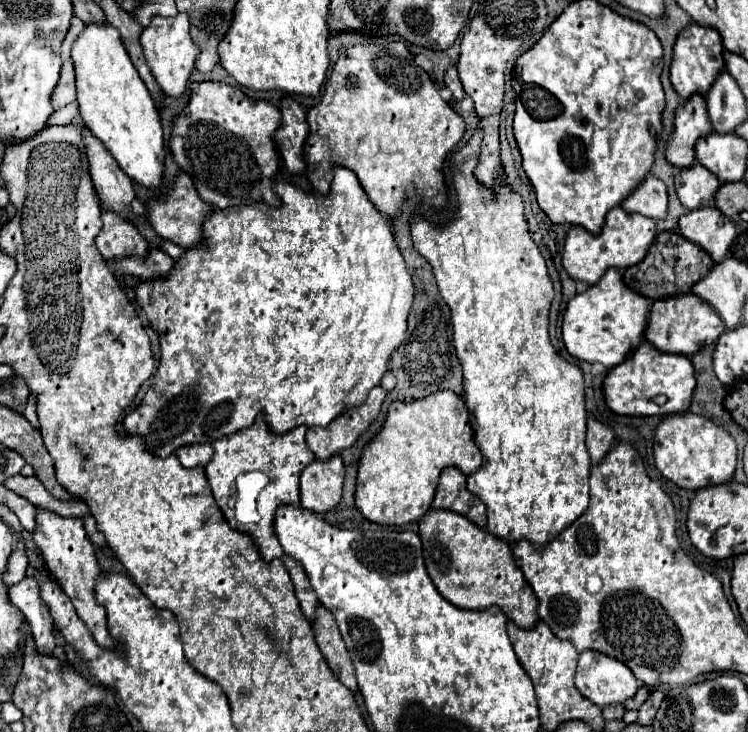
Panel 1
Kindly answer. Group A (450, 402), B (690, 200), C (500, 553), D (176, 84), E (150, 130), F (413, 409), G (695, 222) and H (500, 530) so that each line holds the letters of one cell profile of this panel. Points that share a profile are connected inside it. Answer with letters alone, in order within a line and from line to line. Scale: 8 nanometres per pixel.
A F
B
C
D
E
G
H

